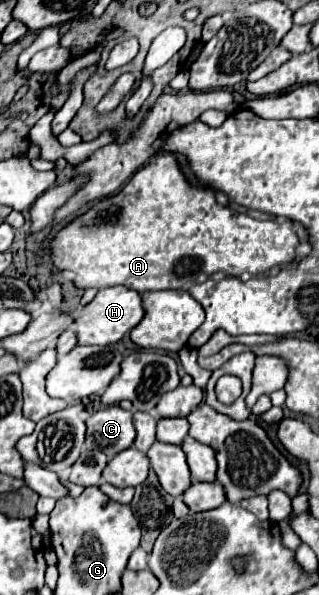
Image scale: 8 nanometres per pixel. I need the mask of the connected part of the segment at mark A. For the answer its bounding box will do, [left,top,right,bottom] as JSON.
[52,153,298,291]

